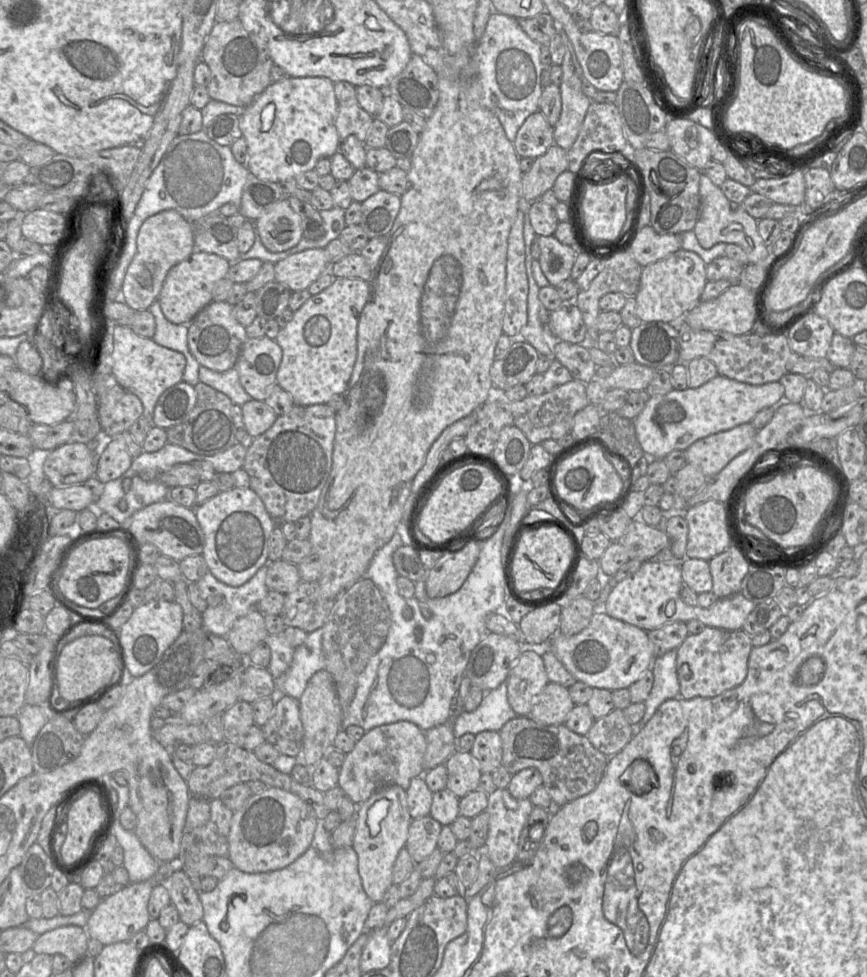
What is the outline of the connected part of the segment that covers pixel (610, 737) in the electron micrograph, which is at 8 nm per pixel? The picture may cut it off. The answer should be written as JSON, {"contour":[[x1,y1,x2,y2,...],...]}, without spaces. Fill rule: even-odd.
{"contour":[[615,708,596,719,586,736,597,750,612,757,629,743,638,727,627,721,623,710]]}

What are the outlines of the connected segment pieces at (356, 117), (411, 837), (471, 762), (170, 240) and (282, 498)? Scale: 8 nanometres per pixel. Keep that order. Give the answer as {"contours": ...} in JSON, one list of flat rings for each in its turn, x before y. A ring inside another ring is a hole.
{"contours":[[[356,99,340,102,335,122,340,140,343,141,348,136,354,135,364,142,373,119,374,116,366,112]],[[430,815,412,819,405,847,416,864,425,860,438,848,437,842,442,827]],[[456,750,445,762,446,789,462,798,478,789,482,772,470,752]],[[174,209,148,217,137,236,137,250,129,264,122,286,122,301,134,311,149,310,158,299,169,270,195,250,194,225]],[[327,404,297,406,282,416,262,435,254,438,247,449,243,469,250,478,250,488,261,498,269,515,283,523,310,516,332,470,336,434,336,411]]]}

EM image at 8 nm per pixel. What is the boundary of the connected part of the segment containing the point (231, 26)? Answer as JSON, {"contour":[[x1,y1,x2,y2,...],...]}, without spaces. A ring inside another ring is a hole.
{"contour":[[239,18,215,22,205,41,201,59,211,71,207,89,213,100,246,107,272,83,270,71,274,63,268,50,259,38,242,26]]}

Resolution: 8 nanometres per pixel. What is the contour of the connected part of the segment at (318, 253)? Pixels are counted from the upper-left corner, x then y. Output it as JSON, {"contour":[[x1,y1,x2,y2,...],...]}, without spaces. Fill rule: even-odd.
{"contour":[[325,248,306,249,275,263,275,280,292,292,307,290,330,265]]}

